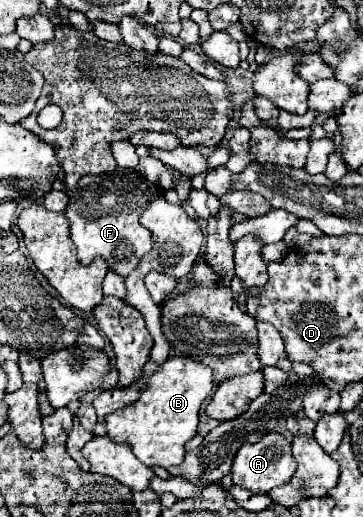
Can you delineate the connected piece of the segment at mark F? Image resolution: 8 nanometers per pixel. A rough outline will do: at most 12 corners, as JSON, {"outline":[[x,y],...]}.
{"outline":[[131,168],[83,176],[65,208],[79,262],[129,276],[151,250],[157,188]]}

